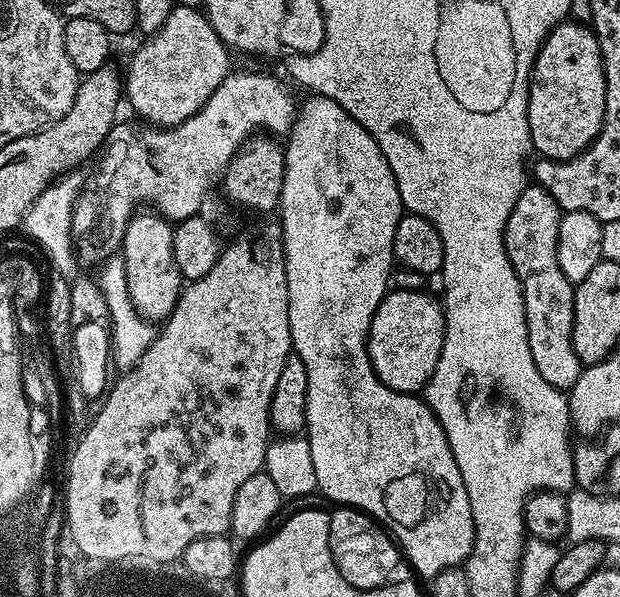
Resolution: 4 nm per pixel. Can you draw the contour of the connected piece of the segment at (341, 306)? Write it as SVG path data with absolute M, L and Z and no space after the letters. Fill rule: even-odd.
M315 94L307 97L309 100L299 105L296 120L292 123L291 132L286 136L284 161L286 162L286 178L282 182L282 198L278 209L280 233L284 236L284 265L286 266L286 282L288 283L288 317L290 318L290 334L292 335L292 350L295 356L302 360L306 368L305 422L306 439L310 446L310 458L314 458L314 474L316 487L321 497L329 496L337 505L357 508L368 513L373 520L379 522L394 537L405 561L412 563L417 577L431 578L442 570L455 568L467 561L472 552L474 542L474 522L470 514L470 498L466 494L466 486L462 482L462 474L458 470L458 462L454 462L454 454L448 445L446 434L438 422L438 418L430 410L430 406L419 395L411 392L399 392L386 386L376 376L368 357L368 331L372 315L384 300L390 288L390 277L394 271L392 243L394 230L401 216L405 215L404 203L398 194L398 186L394 182L394 174L382 154L378 150L378 142L367 130L360 125L338 102L325 96Z

